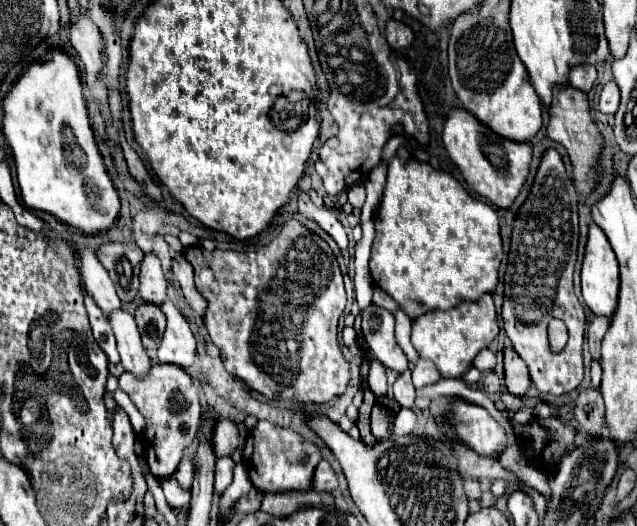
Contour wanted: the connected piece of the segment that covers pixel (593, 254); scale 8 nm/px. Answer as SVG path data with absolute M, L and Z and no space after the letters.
M591 224L589 228L589 240L581 270L581 288L583 288L583 300L595 316L605 316L605 318L613 316L619 300L619 264L613 254L613 248L609 246L607 236L597 224Z

